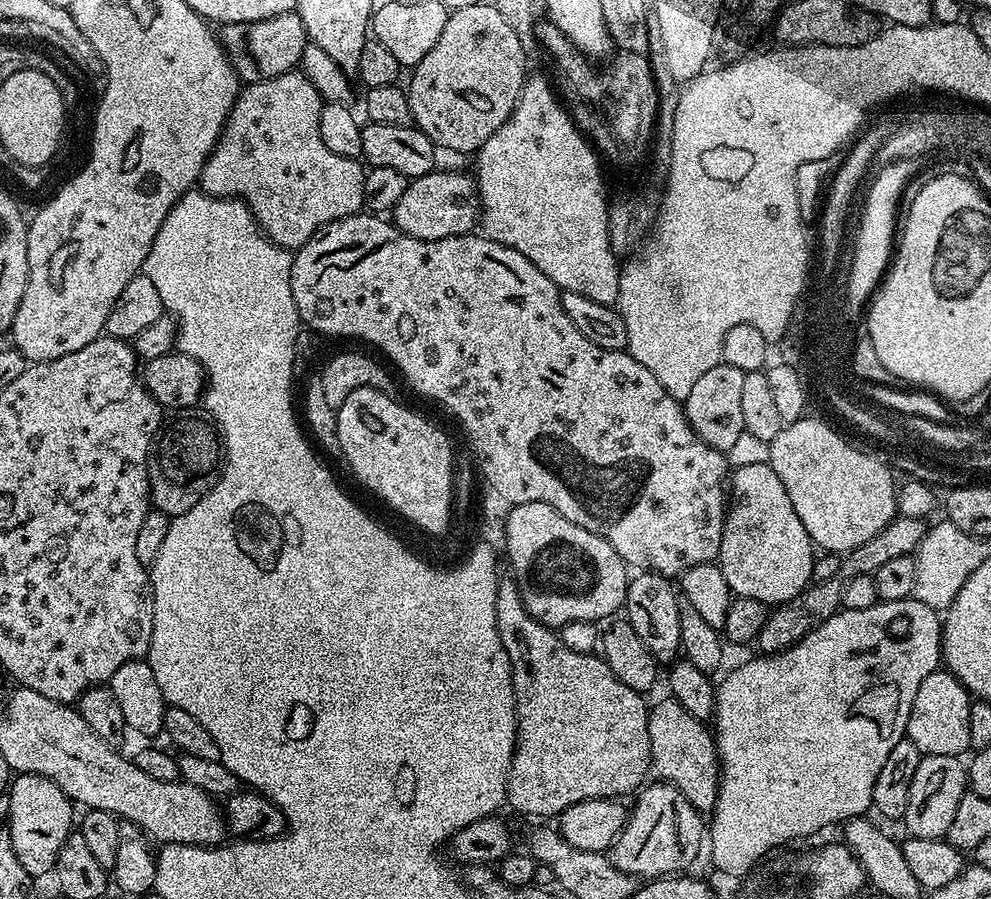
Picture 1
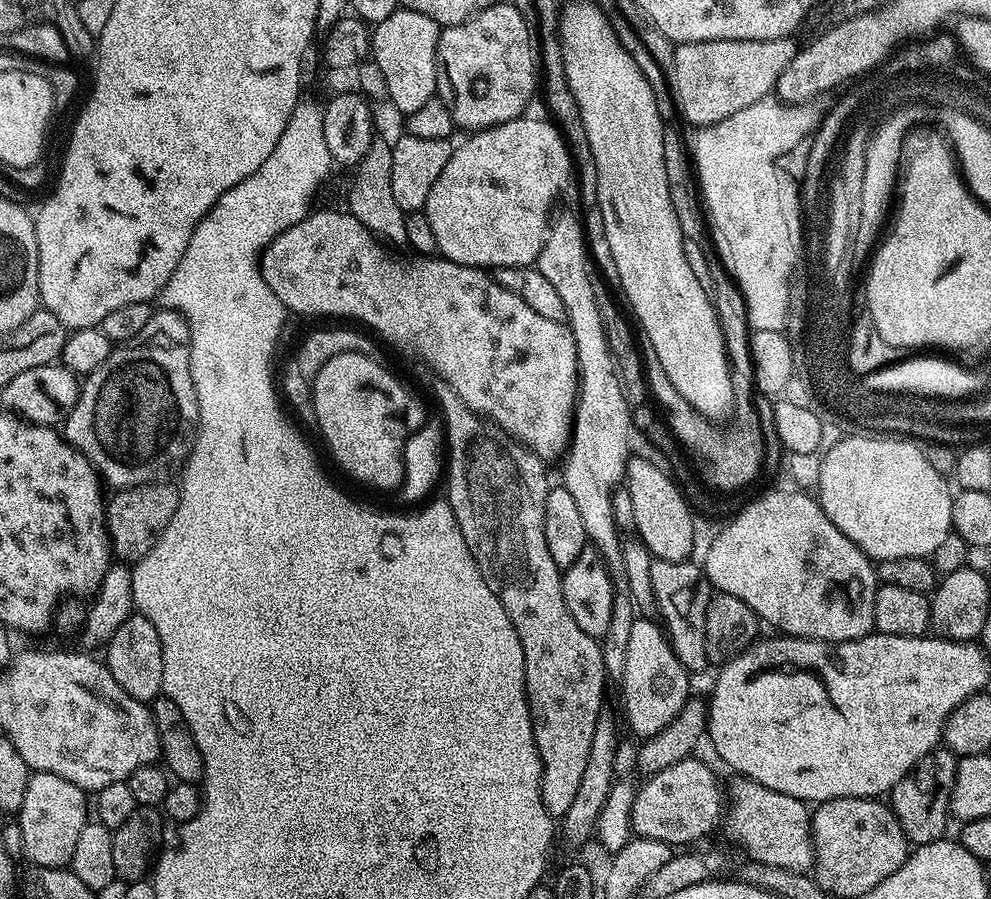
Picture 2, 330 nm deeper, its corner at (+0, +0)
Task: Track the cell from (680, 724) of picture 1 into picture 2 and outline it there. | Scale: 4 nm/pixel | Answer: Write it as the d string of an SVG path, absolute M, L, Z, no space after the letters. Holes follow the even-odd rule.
M736 778L726 796L726 828L728 824L729 834L740 840L751 859L766 862L766 866L782 866L782 870L805 874L813 871L816 851L812 845L812 817L805 801L743 778Z

